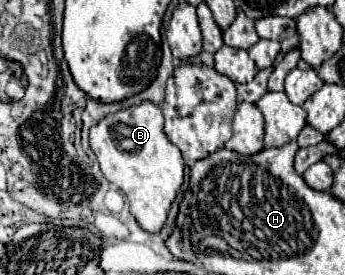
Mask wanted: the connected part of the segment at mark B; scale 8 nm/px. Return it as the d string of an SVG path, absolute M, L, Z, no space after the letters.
M142 102L140 106L106 116L90 130L90 146L98 158L104 178L126 194L130 212L140 228L152 234L160 232L172 202L184 184L186 166L178 146L164 134L164 116L160 106Z

